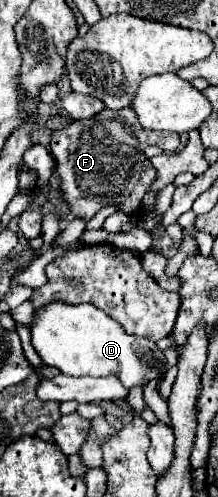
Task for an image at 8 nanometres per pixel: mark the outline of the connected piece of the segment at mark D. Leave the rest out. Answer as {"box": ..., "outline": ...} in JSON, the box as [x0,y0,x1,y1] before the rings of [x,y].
{"box":[30,301,164,387],"outline":[[[50,301],[34,311],[30,325],[32,345],[44,365],[58,367],[64,375],[118,375],[124,387],[148,383],[156,375],[164,375],[164,355],[154,341],[128,335],[120,323],[110,319],[102,309],[90,303],[68,305],[66,301]]]}

